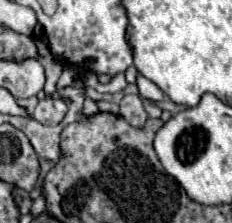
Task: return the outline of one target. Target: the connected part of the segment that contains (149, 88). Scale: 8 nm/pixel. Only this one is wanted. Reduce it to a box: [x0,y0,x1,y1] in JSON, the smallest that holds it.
[136,73,164,101]

